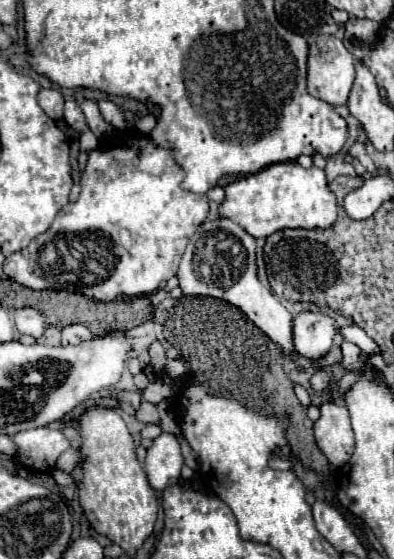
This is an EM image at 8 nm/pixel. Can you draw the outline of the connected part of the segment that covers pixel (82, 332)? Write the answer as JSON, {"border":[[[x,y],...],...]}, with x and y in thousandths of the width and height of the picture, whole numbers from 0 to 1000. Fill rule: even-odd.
{"border":[[[170,581],[155,589],[155,596],[160,596],[155,603],[160,617],[195,617],[201,610],[221,610],[236,603],[216,581]]]}

